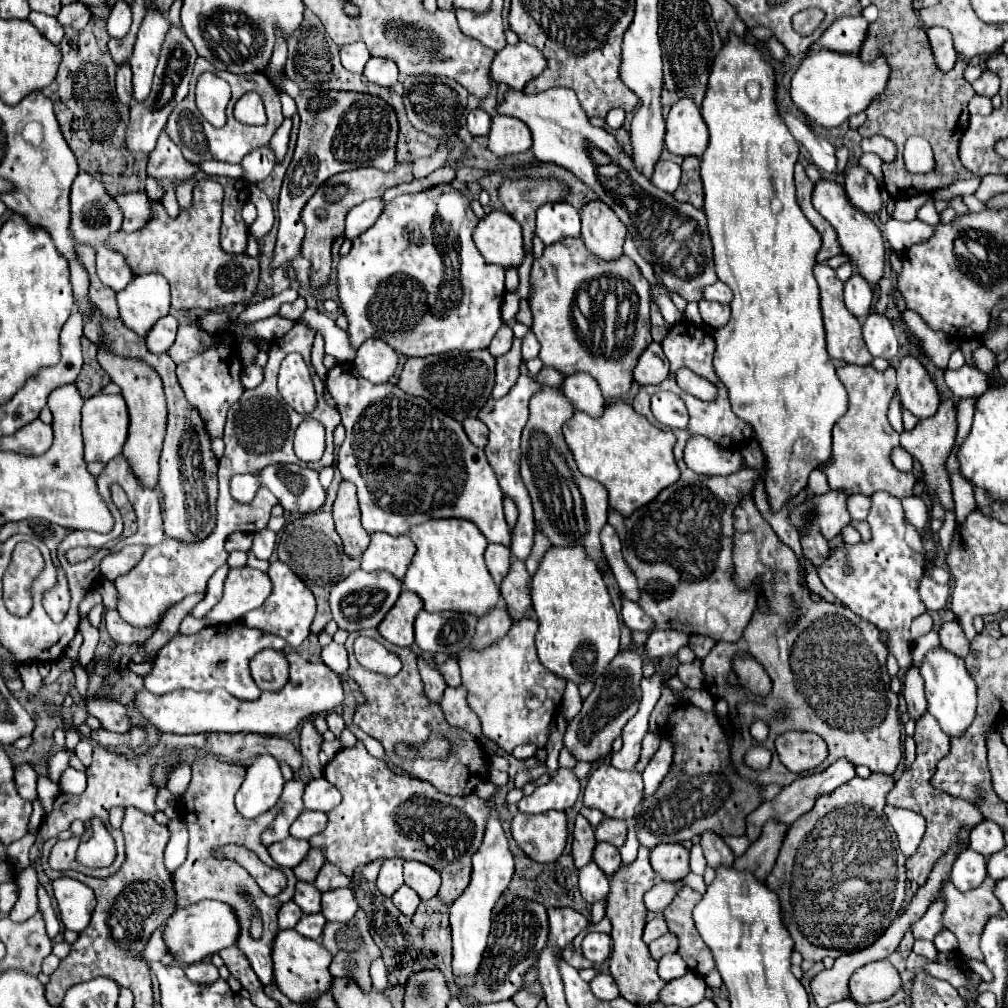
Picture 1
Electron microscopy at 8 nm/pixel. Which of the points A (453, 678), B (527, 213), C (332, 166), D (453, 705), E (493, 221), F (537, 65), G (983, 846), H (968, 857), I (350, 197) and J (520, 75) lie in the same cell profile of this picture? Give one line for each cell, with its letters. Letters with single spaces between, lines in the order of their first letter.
A
B
C
D
E
F J
G
H
I

